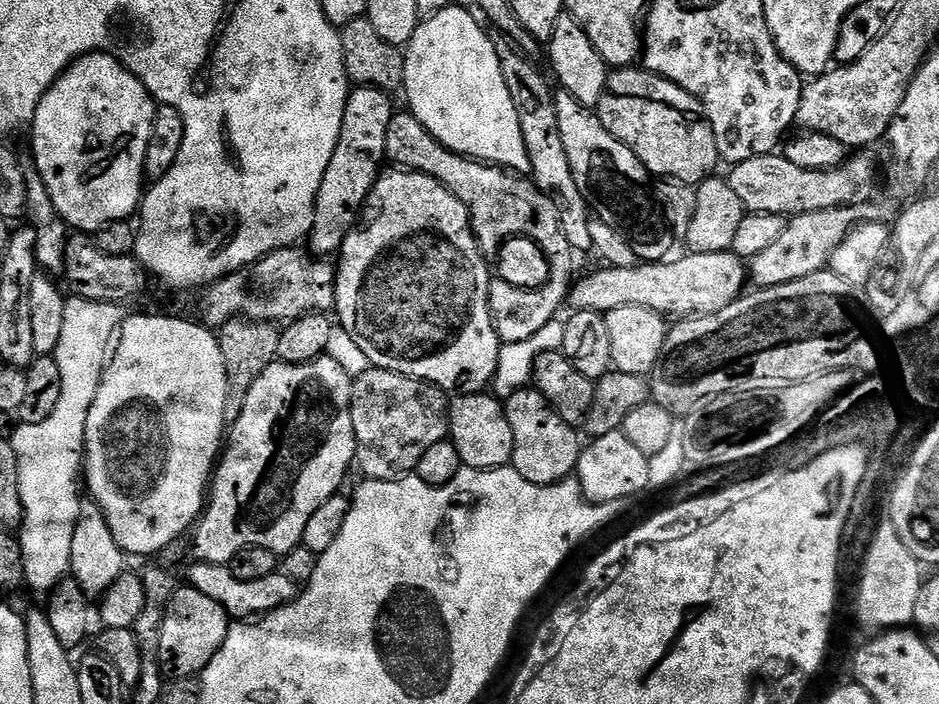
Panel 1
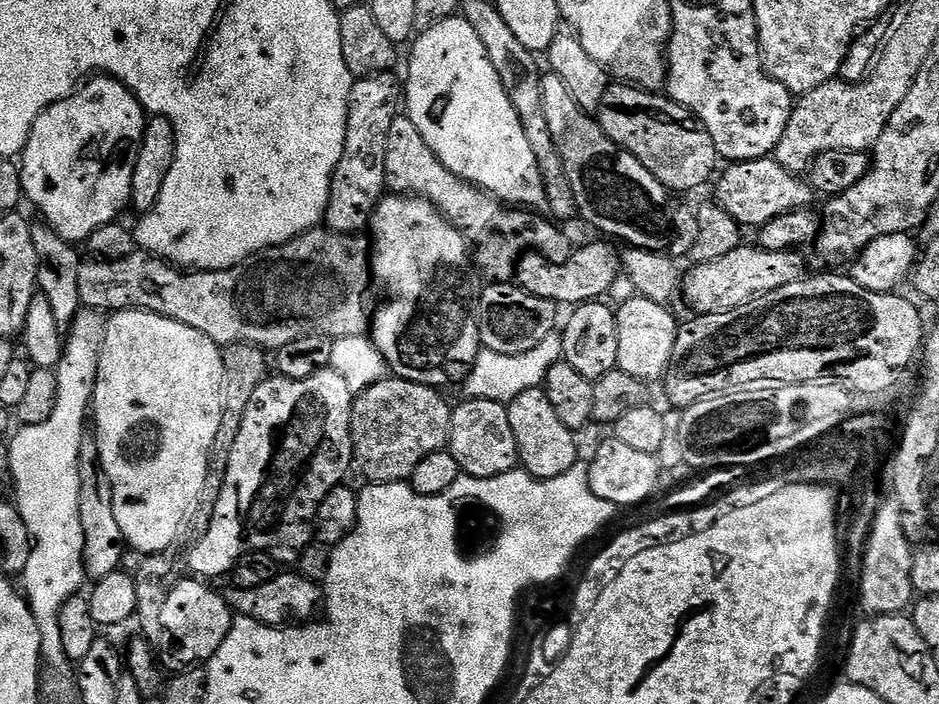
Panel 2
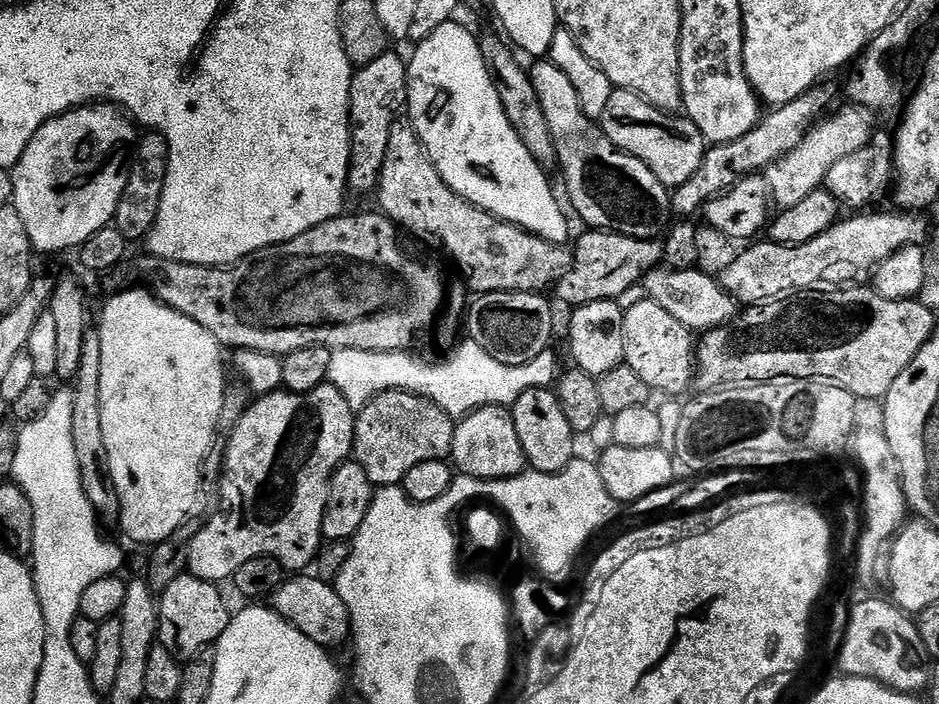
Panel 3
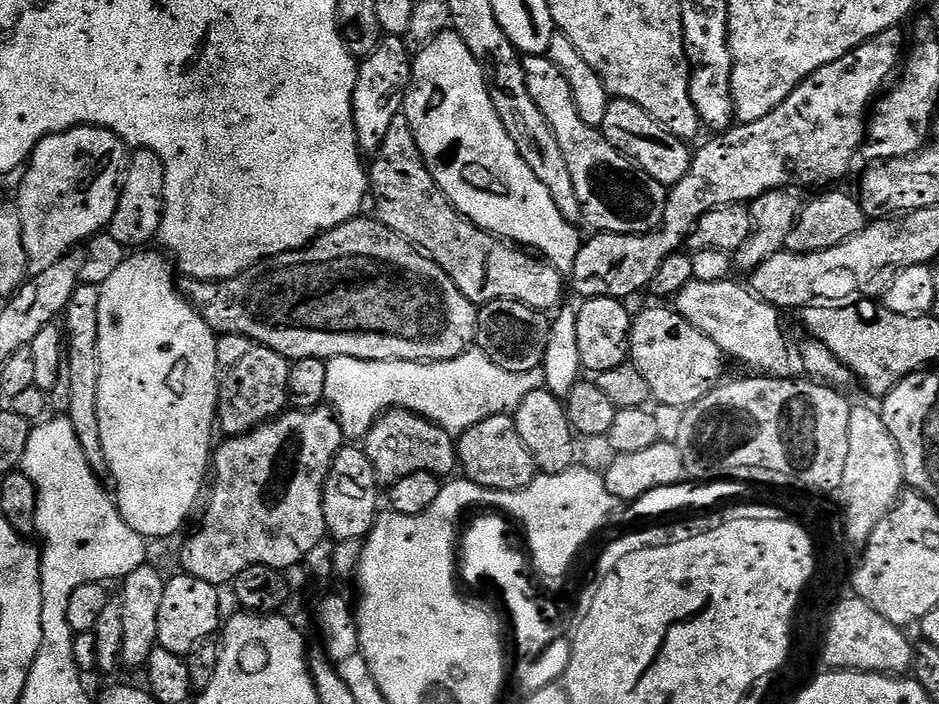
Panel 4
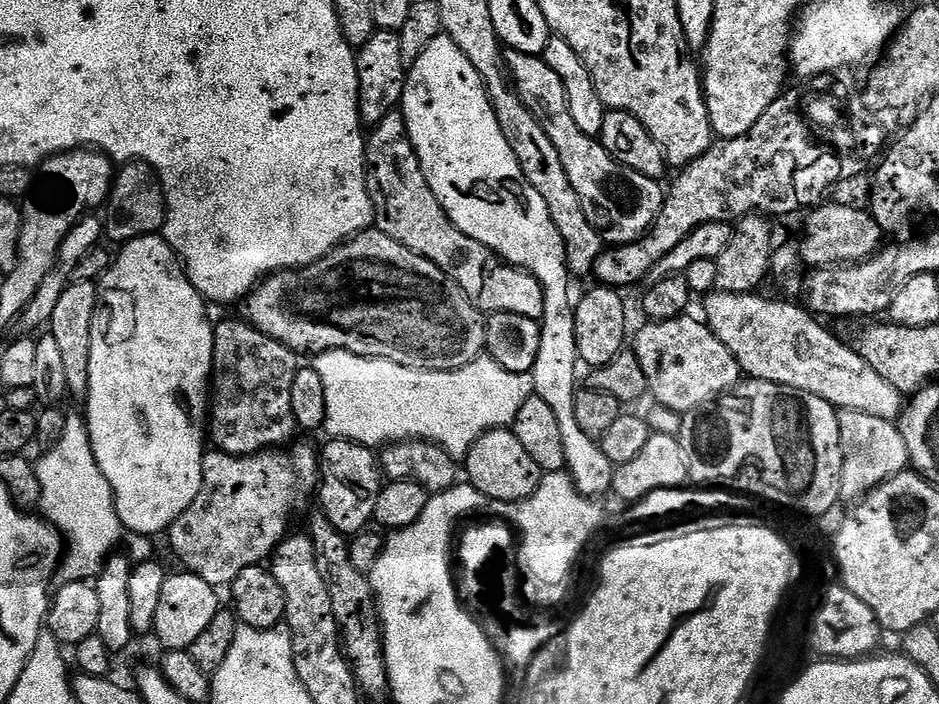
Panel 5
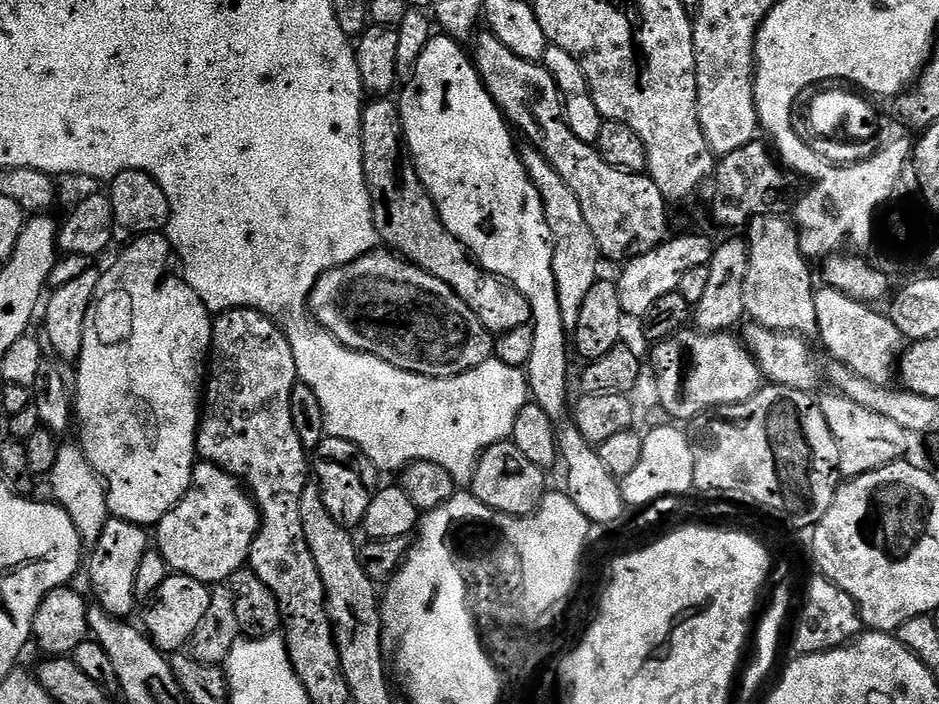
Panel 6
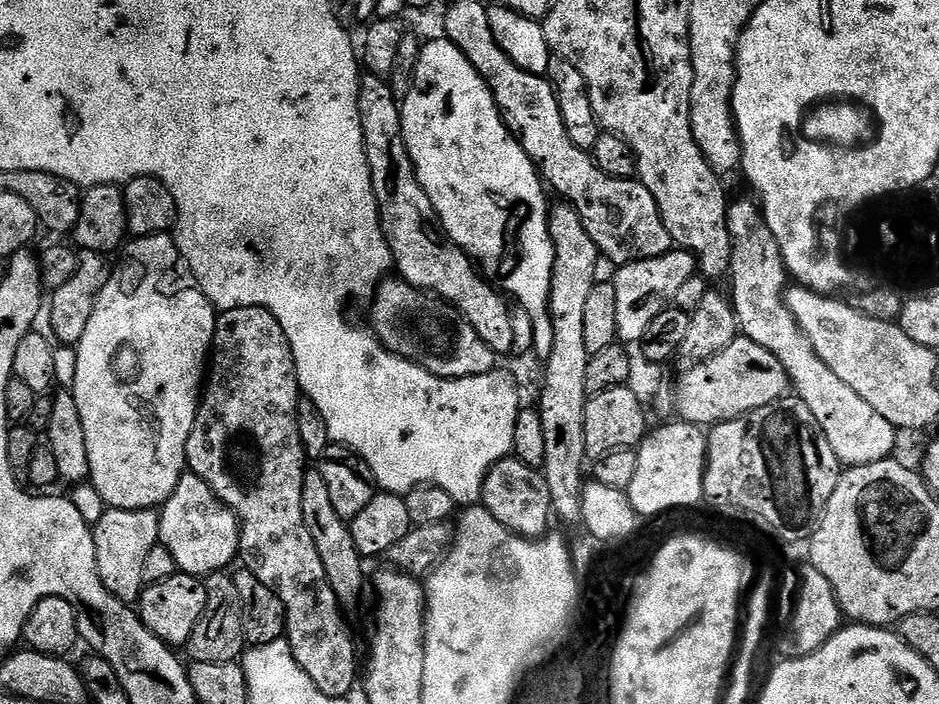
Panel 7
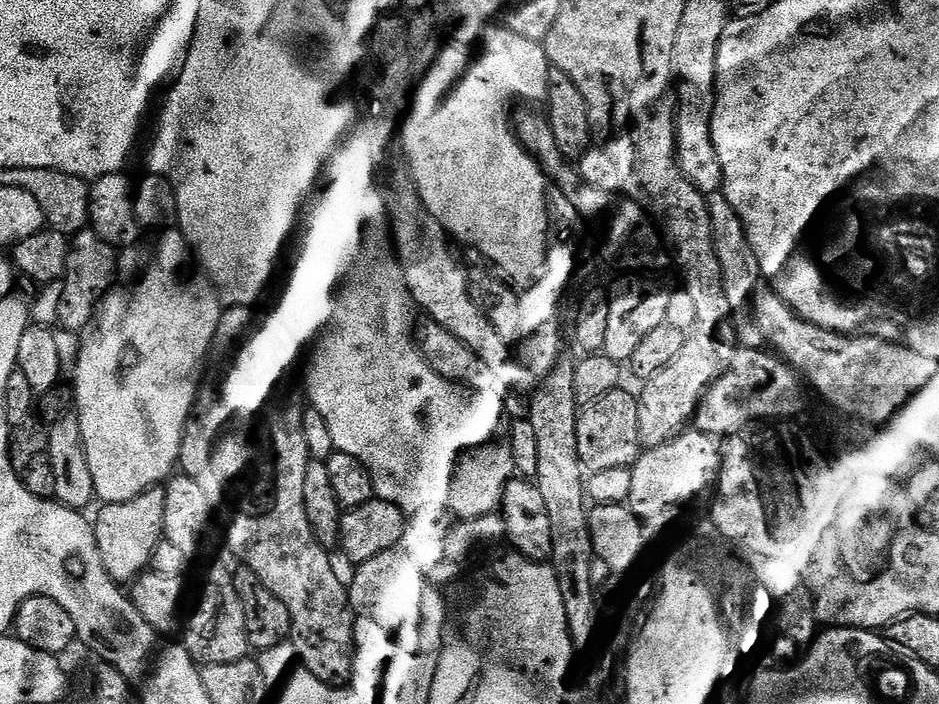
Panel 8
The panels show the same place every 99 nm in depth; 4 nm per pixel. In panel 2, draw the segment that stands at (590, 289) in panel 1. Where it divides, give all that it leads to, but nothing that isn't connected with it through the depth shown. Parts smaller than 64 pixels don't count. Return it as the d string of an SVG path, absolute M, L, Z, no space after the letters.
M742 246L738 250L730 250L714 262L696 264L687 269L682 280L682 300L689 304L693 313L705 316L718 314L726 310L734 310L738 306L746 306L754 298L766 294L770 290L778 290L790 282L801 279L805 275L804 260L799 251L779 252L766 250L759 246Z

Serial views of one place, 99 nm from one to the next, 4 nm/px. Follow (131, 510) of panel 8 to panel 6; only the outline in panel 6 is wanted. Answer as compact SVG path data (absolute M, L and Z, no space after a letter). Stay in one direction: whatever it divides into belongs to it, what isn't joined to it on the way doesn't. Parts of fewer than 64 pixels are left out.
M110 518L104 527L104 533L95 541L96 548L86 560L86 572L92 579L92 592L96 595L95 603L103 612L117 618L128 618L136 608L138 597L136 594L136 579L138 578L138 566L142 566L142 558L150 550L150 532L143 524L126 522Z

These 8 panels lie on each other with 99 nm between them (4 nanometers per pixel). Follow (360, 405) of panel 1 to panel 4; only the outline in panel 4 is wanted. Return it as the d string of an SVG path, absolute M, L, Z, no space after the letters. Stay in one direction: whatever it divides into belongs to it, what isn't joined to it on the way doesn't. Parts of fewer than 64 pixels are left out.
M390 408L382 413L362 438L363 450L370 458L377 477L387 482L395 482L419 472L429 472L441 478L451 477L451 472L458 468L456 446L453 433L405 408Z

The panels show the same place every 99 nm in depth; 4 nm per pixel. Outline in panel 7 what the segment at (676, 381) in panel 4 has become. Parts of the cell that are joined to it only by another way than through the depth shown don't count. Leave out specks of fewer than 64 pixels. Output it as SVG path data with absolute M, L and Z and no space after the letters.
M737 338L730 346L726 346L710 359L701 360L688 367L692 368L686 369L676 384L676 408L680 411L679 419L681 421L697 426L720 424L724 420L744 416L756 408L770 406L770 402L779 400L790 388L788 375L782 362L778 362L778 358L774 358L774 354L770 354L770 350L758 346L758 342L747 338Z

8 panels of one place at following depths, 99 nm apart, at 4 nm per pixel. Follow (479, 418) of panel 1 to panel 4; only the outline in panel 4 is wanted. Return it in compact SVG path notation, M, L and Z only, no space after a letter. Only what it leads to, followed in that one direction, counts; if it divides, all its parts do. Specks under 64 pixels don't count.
M508 414L482 418L482 422L470 426L470 430L459 433L456 454L462 472L464 468L463 475L478 486L489 488L490 490L498 490L499 492L522 490L526 486L530 486L530 482L535 480L538 475L534 458L530 454L530 450L526 450L526 445L522 443L522 437L518 435L516 421Z

